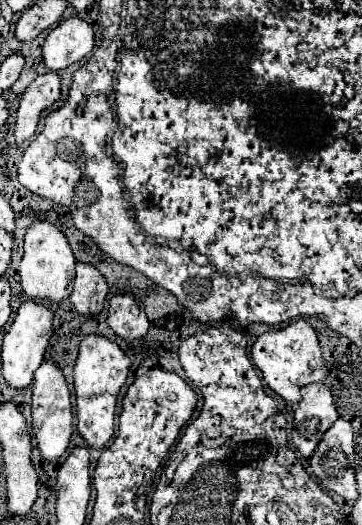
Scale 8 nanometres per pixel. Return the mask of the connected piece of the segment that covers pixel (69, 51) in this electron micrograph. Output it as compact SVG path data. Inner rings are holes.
M69 17L49 31L43 45L47 69L61 71L71 63L81 61L95 47L95 33L85 19Z

